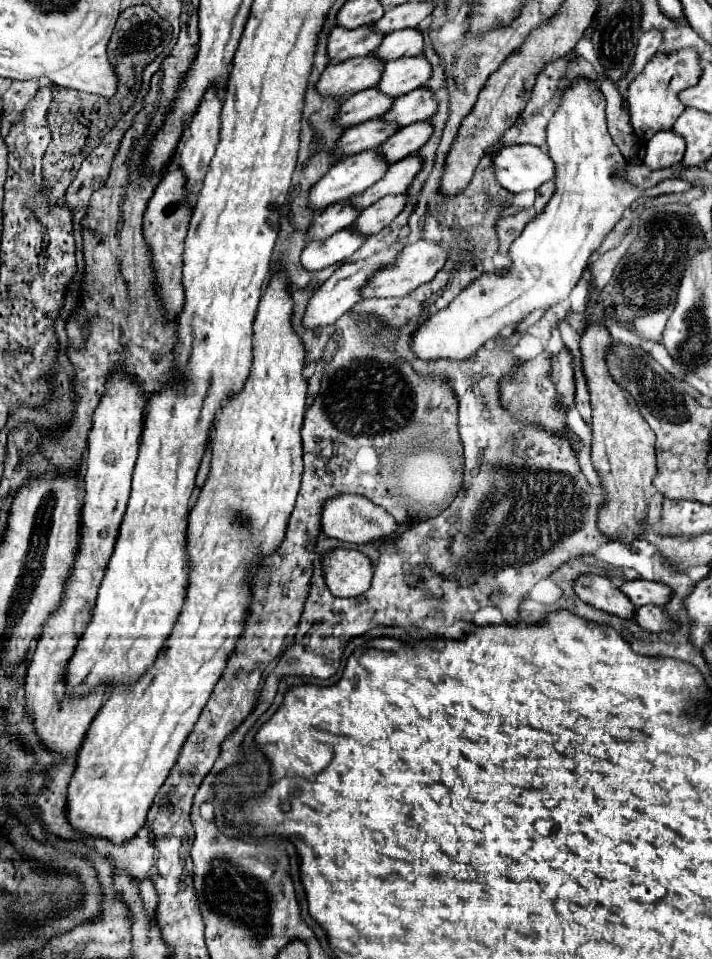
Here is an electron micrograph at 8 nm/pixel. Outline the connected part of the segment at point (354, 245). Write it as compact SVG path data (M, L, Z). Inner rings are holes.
M343 229L331 235L327 241L311 241L301 253L301 263L307 271L319 271L329 265L349 259L355 251L361 249L367 235L361 235L353 229Z

